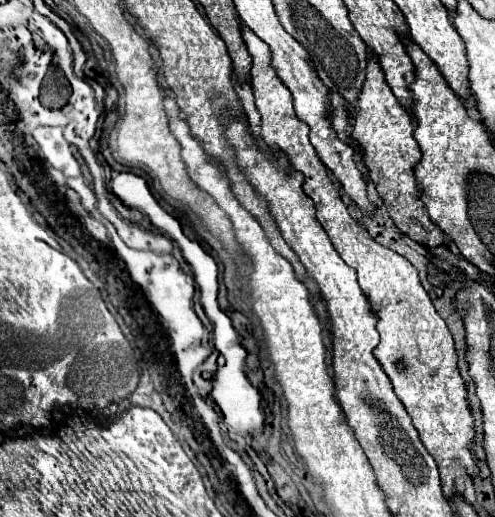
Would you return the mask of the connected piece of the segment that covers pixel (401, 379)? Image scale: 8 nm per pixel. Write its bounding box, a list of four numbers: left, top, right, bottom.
[243,24,479,496]

